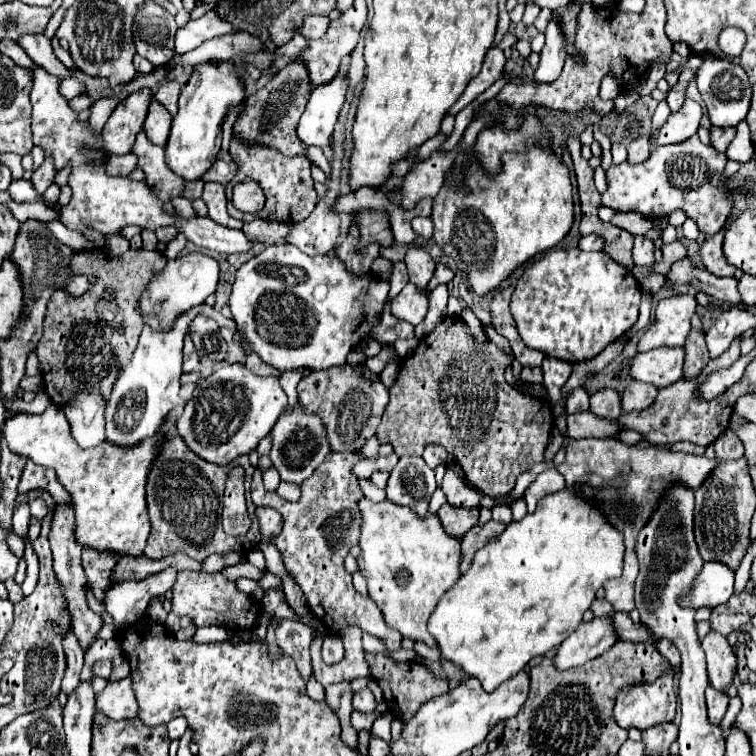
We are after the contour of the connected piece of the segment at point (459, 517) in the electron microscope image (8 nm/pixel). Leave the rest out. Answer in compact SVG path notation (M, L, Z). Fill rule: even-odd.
M445 503L437 517L441 519L441 525L445 533L449 533L455 539L461 539L479 519L479 509L455 509L449 503Z

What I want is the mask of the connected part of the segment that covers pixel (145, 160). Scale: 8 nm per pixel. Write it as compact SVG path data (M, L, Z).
M141 131L137 135L133 153L139 157L139 169L145 171L147 185L151 185L153 191L165 201L165 209L169 209L169 213L175 213L175 209L171 207L171 197L181 195L185 179L169 169L169 165L165 163L163 147L153 145Z

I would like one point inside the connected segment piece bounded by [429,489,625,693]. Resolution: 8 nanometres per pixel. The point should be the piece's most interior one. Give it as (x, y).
(525, 593)

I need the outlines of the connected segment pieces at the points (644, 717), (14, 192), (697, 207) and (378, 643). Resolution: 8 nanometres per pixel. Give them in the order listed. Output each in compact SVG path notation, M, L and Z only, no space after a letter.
M667 673L651 685L625 687L617 695L615 719L623 729L649 729L657 723L675 721L677 695L673 689L673 675Z
M17 179L17 181L11 181L9 185L9 193L15 201L19 203L25 203L25 201L41 201L43 203L43 197L39 197L31 185L31 181L25 181L25 179Z
M697 135L677 145L655 147L643 163L629 165L625 161L607 169L607 189L601 193L601 205L641 215L669 215L681 207L681 199L689 199L689 203L693 199L693 215L699 215L699 231L715 235L723 229L733 209L729 179L723 175L725 163L727 155L715 151L711 145L703 145Z
M365 632L362 634L362 645L364 650L368 652L382 652L386 654L387 651L384 641Z

